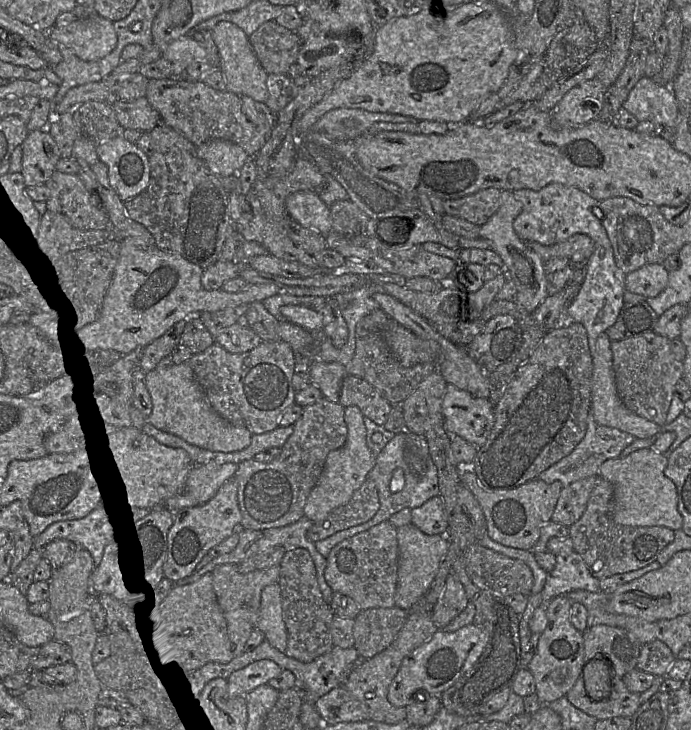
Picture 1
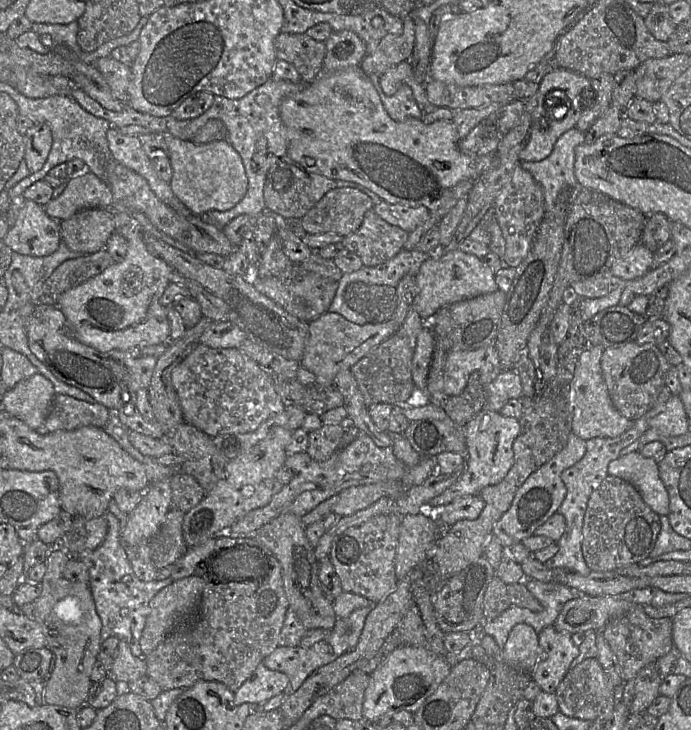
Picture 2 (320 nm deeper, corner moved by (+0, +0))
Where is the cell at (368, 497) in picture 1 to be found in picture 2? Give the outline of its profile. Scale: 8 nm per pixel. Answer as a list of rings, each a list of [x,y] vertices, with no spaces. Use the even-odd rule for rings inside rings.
[[[221,535],[215,538],[215,551],[206,562],[200,562],[193,575],[206,580],[199,603],[187,612],[174,629],[148,655],[144,656],[147,664],[147,676],[156,681],[163,691],[174,688],[189,688],[199,680],[218,681],[233,692],[251,676],[256,667],[278,645],[279,635],[284,623],[289,603],[284,591],[282,569],[275,556],[255,538],[231,537]],[[237,548],[240,578],[214,580],[210,576],[209,564],[222,549]]]

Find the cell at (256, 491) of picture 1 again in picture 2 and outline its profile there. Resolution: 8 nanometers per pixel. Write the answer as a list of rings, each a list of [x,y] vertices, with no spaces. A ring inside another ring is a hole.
[[[323,424],[319,429],[308,433],[306,453],[315,461],[325,461],[340,449],[345,426]]]

